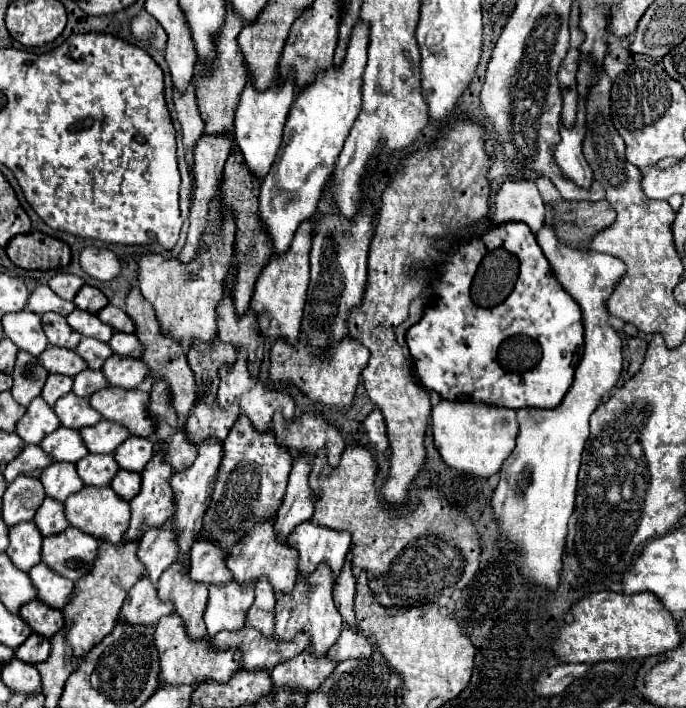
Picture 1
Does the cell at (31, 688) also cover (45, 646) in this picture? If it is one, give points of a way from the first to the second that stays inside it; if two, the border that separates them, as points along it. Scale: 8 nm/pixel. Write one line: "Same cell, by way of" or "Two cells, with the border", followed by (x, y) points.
Two cells, with the border (14, 658), (20, 659), (22, 662), (25, 663), (29, 663), (29, 665), (35, 665)

